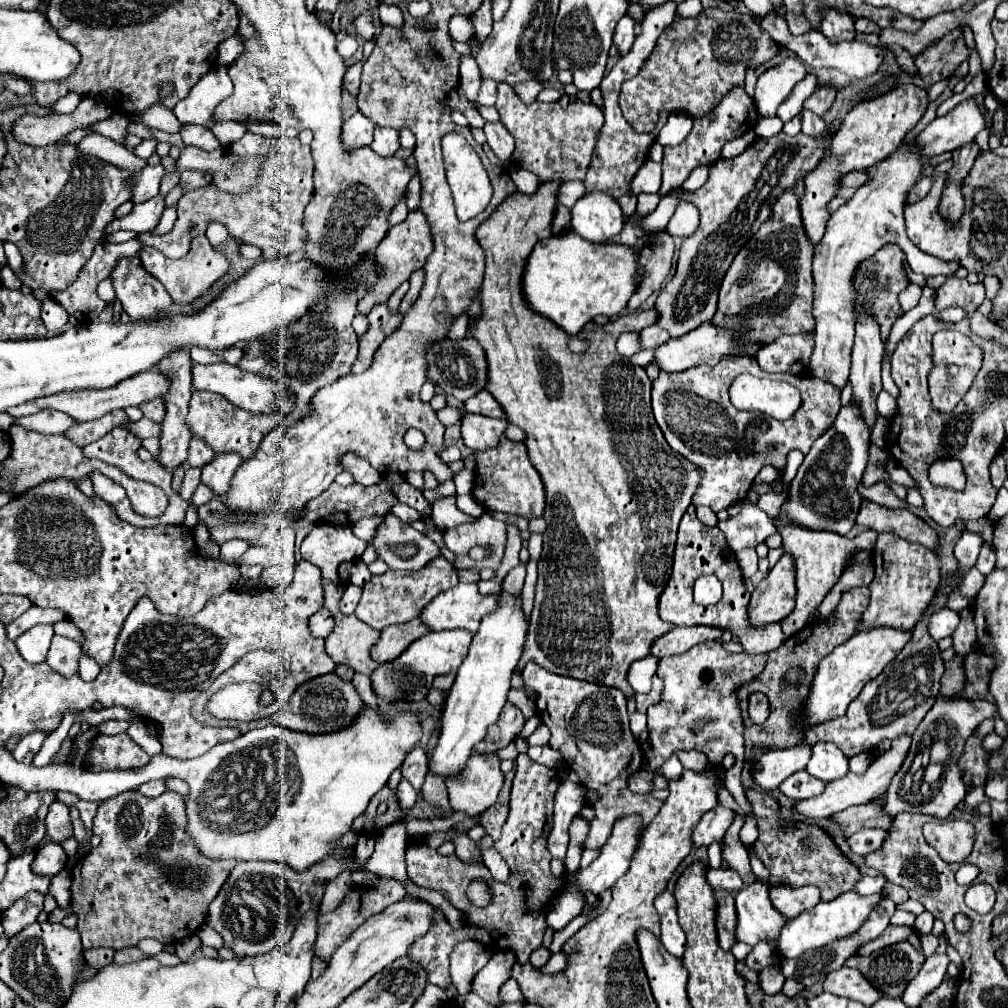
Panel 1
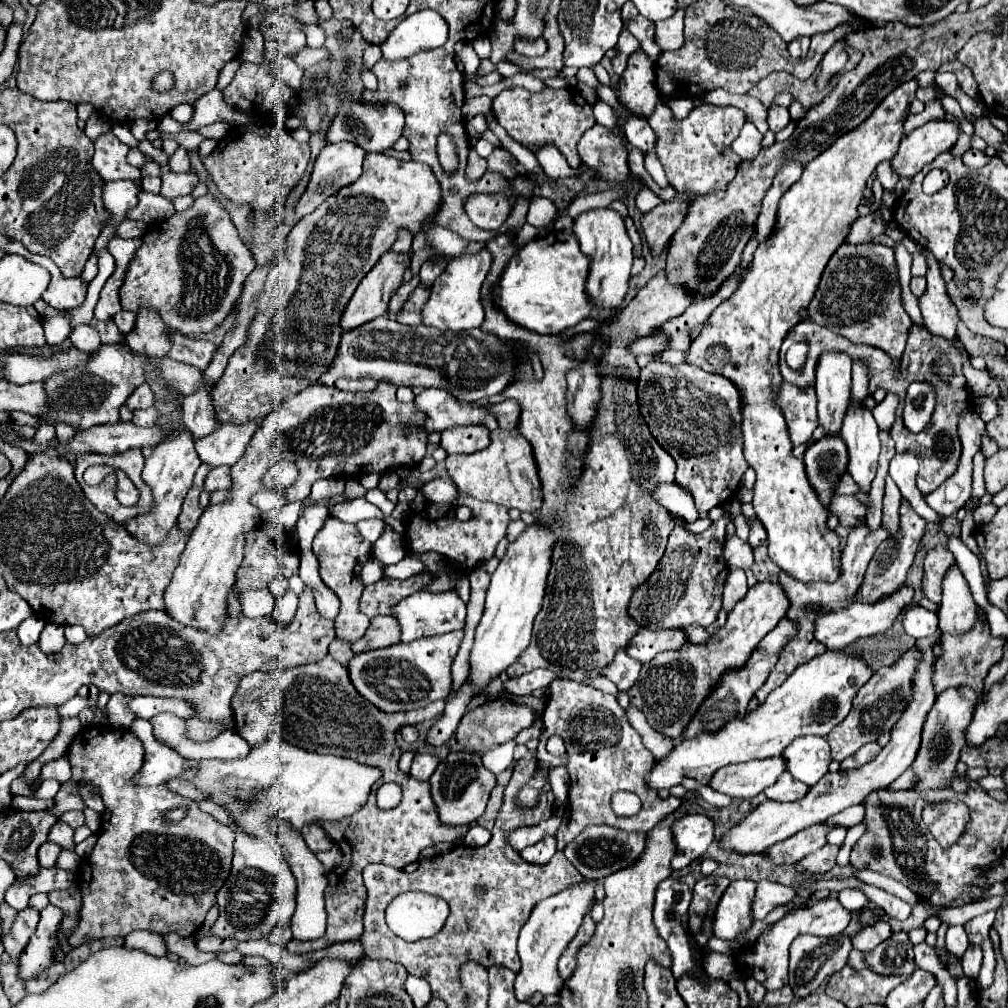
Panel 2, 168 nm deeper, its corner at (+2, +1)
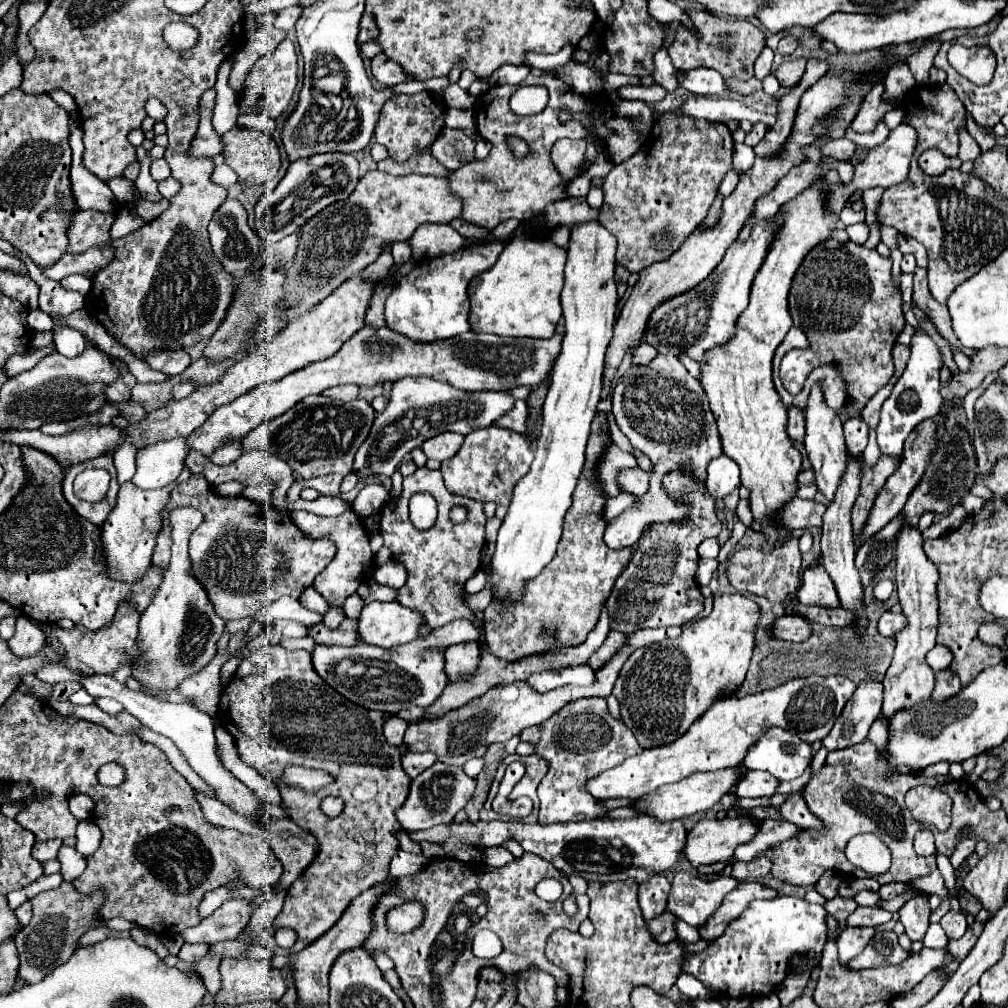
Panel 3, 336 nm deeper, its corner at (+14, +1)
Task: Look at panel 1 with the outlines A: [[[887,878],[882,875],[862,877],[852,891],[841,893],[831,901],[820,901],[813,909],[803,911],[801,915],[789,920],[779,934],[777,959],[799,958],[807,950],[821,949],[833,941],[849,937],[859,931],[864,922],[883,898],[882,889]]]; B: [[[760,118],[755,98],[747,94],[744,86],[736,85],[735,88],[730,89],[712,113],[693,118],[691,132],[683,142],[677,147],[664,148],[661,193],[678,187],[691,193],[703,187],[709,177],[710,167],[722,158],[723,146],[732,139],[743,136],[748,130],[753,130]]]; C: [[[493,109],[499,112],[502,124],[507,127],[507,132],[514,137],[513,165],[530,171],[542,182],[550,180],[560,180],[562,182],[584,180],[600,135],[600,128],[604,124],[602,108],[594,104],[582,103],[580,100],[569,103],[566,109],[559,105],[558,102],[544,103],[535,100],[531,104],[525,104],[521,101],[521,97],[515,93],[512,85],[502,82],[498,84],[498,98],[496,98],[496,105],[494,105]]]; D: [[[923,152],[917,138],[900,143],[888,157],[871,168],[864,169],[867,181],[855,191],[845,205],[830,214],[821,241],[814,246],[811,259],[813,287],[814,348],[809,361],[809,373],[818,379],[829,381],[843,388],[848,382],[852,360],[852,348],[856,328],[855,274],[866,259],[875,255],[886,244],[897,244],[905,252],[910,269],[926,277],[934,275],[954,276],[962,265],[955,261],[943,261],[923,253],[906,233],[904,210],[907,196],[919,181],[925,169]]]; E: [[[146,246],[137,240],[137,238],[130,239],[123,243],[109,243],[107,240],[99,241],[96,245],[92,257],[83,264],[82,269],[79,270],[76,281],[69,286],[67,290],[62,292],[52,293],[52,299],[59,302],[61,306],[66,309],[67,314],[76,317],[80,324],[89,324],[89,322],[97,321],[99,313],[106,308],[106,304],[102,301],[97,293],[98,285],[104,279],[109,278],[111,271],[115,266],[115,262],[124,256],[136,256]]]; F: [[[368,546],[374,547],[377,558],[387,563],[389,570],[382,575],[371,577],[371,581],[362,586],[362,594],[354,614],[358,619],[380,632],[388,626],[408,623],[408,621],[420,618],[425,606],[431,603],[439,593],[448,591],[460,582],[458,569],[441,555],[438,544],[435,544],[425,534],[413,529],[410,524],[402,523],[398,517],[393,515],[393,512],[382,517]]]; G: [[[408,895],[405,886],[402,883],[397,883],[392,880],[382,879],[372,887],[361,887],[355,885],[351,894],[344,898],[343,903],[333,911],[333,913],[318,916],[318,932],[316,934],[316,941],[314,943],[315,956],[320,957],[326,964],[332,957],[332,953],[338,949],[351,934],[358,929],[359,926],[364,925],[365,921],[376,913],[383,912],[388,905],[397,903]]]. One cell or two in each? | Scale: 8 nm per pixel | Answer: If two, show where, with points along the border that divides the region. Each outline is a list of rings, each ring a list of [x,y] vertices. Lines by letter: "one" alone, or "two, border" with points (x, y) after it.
A: two, border (852, 891), (855, 890), (863, 895), (875, 892), (881, 893)
B: two, border (713, 162), (698, 165), (684, 180), (681, 187)
C: one
D: one
E: one
F: two, border (440, 554), (434, 556), (426, 564), (415, 570), (389, 570)
G: one

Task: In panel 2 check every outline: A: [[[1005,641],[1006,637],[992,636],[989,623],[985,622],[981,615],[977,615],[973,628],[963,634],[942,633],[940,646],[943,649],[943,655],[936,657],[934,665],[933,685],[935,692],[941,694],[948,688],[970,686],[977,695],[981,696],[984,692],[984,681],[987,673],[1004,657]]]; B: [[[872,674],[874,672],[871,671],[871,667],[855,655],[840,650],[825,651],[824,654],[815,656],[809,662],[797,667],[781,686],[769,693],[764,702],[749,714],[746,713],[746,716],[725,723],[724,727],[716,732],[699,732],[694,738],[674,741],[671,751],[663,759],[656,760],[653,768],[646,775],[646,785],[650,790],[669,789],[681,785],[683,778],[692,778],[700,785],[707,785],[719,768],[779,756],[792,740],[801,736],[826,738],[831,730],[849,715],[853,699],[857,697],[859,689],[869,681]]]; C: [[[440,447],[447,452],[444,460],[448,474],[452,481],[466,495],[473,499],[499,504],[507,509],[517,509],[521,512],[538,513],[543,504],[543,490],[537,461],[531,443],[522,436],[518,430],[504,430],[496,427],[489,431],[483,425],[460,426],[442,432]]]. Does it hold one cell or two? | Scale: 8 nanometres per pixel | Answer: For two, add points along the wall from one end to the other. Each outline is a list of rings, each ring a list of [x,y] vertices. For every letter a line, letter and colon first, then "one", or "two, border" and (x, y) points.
A: one
B: one
C: two, border (490, 431), (488, 433), (489, 442), (485, 447), (472, 452), (450, 453), (448, 455)

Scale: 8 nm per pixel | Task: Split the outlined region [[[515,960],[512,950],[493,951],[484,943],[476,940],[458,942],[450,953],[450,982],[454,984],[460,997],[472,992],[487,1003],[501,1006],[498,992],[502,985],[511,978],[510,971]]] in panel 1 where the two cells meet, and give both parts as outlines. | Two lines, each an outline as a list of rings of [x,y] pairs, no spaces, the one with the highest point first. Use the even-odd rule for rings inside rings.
[[[464,940],[454,945],[450,953],[450,982],[460,997],[470,993],[475,974],[487,965],[494,951],[476,940]]]
[[[512,950],[494,951],[487,965],[475,974],[474,981],[471,981],[470,992],[475,993],[487,1003],[501,1006],[498,992],[502,985],[511,978],[510,971],[515,960]]]

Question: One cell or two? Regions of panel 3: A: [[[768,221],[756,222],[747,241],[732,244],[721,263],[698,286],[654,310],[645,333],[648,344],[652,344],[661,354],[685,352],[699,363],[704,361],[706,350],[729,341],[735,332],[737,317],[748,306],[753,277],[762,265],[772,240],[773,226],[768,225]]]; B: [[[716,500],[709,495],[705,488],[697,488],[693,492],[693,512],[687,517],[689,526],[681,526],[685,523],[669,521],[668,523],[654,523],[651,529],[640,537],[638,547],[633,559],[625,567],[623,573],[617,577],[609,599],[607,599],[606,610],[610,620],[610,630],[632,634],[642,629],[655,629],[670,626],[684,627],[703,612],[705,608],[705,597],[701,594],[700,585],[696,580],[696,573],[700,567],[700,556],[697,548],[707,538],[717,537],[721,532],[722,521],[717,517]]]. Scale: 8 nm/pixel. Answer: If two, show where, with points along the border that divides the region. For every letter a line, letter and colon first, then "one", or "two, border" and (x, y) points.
A: one
B: one

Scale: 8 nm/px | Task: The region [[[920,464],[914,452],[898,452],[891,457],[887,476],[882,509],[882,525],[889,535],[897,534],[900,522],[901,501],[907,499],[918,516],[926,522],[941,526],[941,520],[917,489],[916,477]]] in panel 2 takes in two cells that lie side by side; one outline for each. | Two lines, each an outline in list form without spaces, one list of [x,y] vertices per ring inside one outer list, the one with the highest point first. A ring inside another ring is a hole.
[[[901,451],[891,457],[888,473],[890,479],[897,483],[903,498],[909,501],[914,512],[926,522],[941,526],[938,514],[927,506],[921,491],[917,489],[916,477],[919,468],[918,456],[914,455],[914,452]]]
[[[887,473],[885,478],[885,492],[883,498],[882,509],[882,525],[889,531],[889,535],[897,534],[899,531],[900,522],[900,507],[901,501],[904,500],[897,483],[890,479],[890,474]]]

